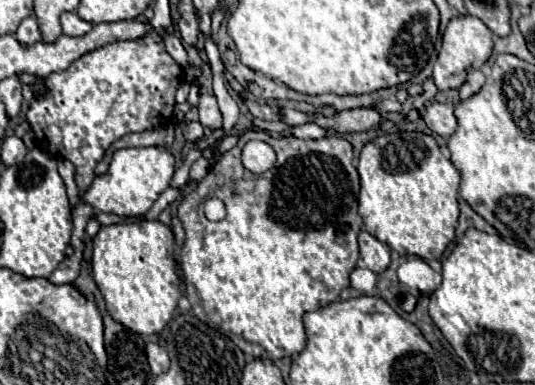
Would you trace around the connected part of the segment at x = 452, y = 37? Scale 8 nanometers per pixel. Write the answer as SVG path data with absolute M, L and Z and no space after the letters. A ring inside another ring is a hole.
M455 16L449 20L445 32L443 32L443 44L441 54L437 56L437 62L433 66L433 80L439 90L459 88L467 78L467 68L481 68L487 58L493 52L493 34L491 30L475 16Z

